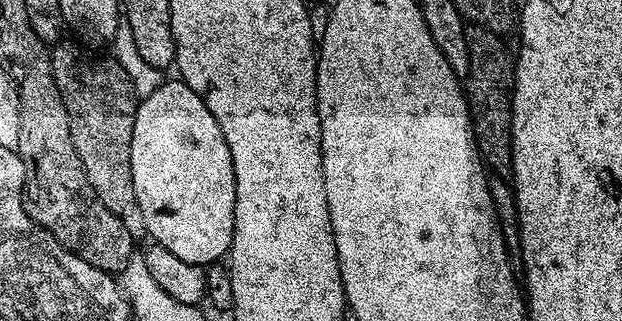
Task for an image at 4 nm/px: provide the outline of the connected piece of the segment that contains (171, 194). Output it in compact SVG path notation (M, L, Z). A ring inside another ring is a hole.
M166 80L154 92L139 99L134 120L134 136L130 144L130 168L134 176L135 206L142 208L148 238L155 245L166 248L186 260L186 264L209 267L219 263L229 253L234 236L234 208L236 207L236 177L226 136L214 120L214 112L206 108L202 96L185 82Z

